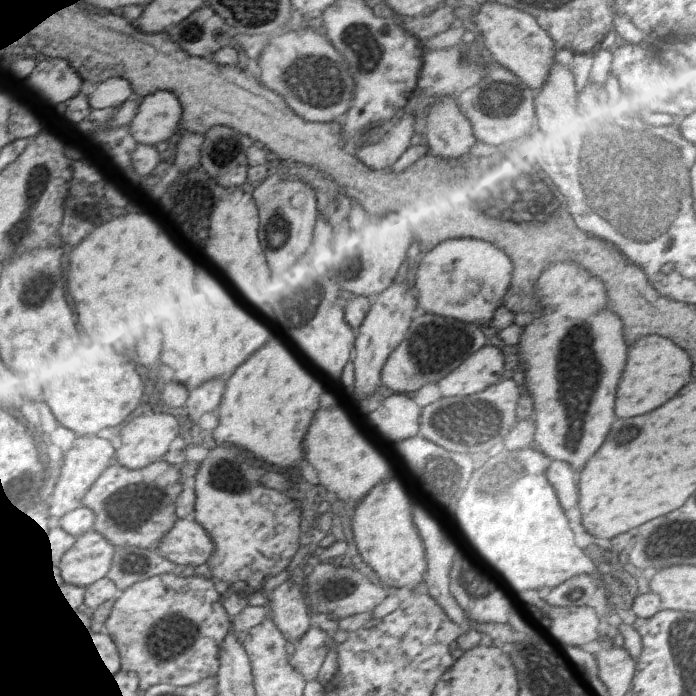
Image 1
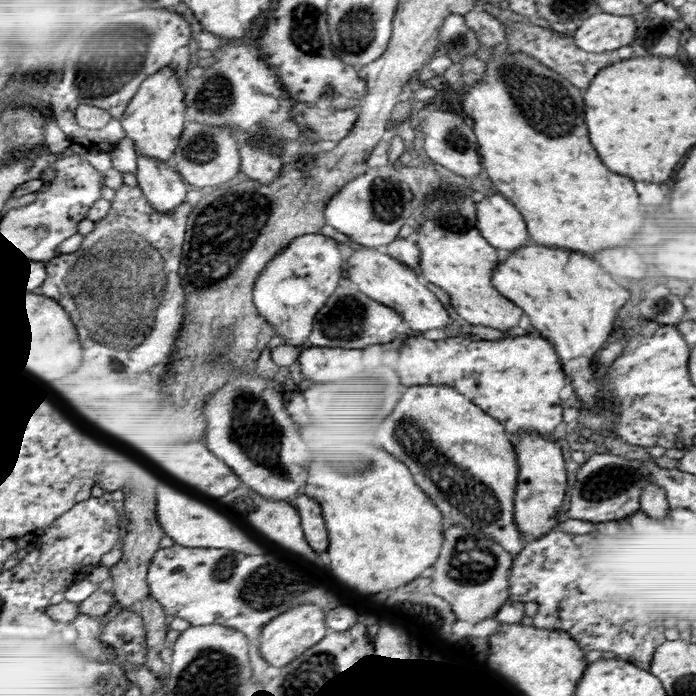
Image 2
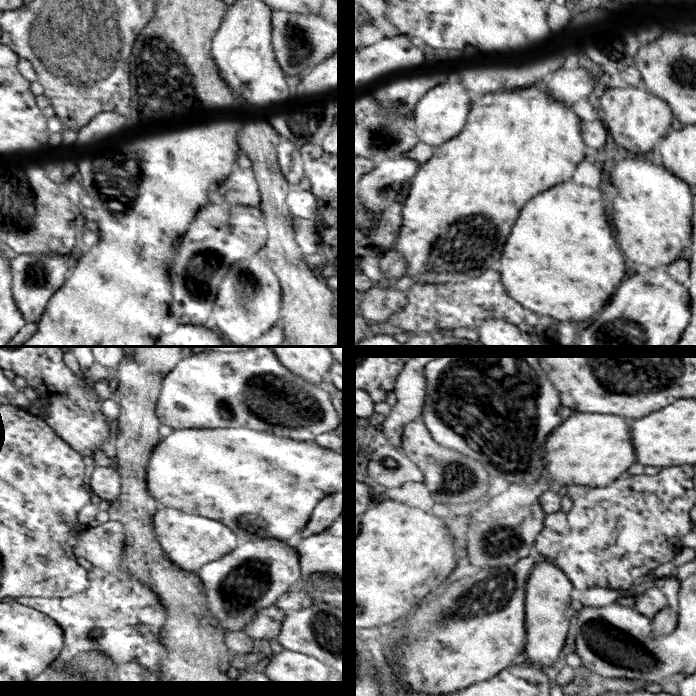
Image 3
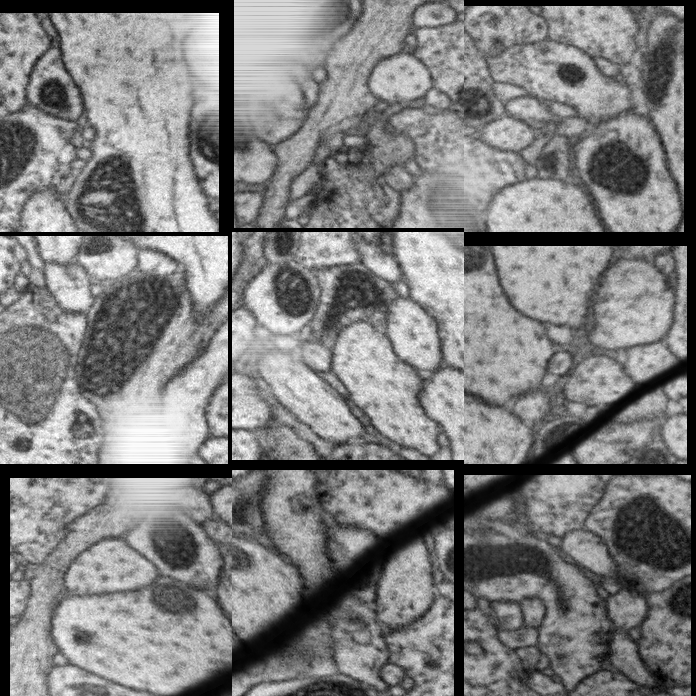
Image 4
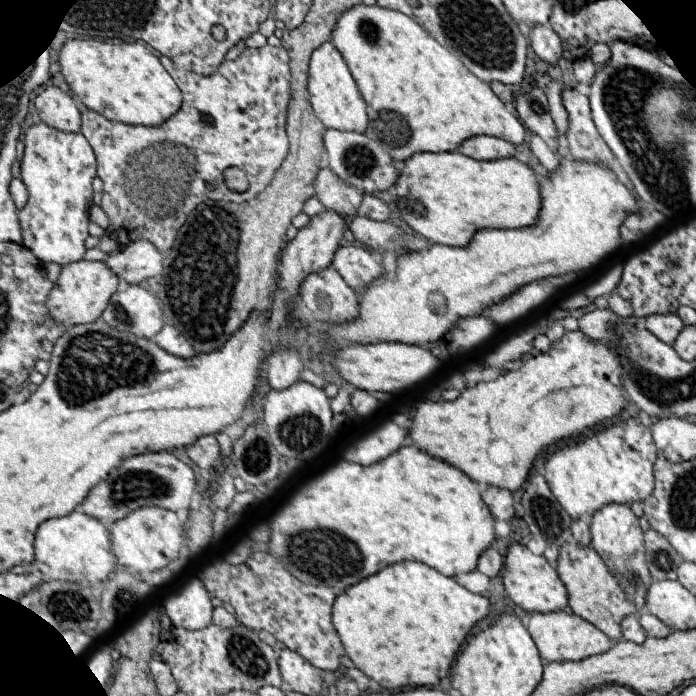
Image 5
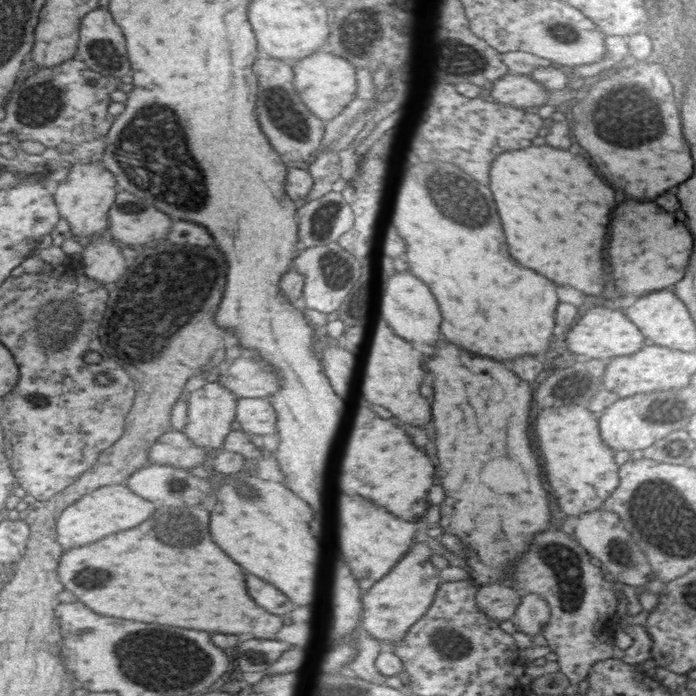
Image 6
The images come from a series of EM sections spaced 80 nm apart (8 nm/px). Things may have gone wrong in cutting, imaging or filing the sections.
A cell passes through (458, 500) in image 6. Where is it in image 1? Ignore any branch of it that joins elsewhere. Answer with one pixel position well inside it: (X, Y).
(267, 403)

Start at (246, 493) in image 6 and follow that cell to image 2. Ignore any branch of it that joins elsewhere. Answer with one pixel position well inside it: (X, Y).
(383, 533)

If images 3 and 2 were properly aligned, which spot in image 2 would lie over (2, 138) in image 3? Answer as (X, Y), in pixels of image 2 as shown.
(68, 175)

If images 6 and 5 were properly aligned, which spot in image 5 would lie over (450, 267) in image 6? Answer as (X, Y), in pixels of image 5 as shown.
(372, 496)

